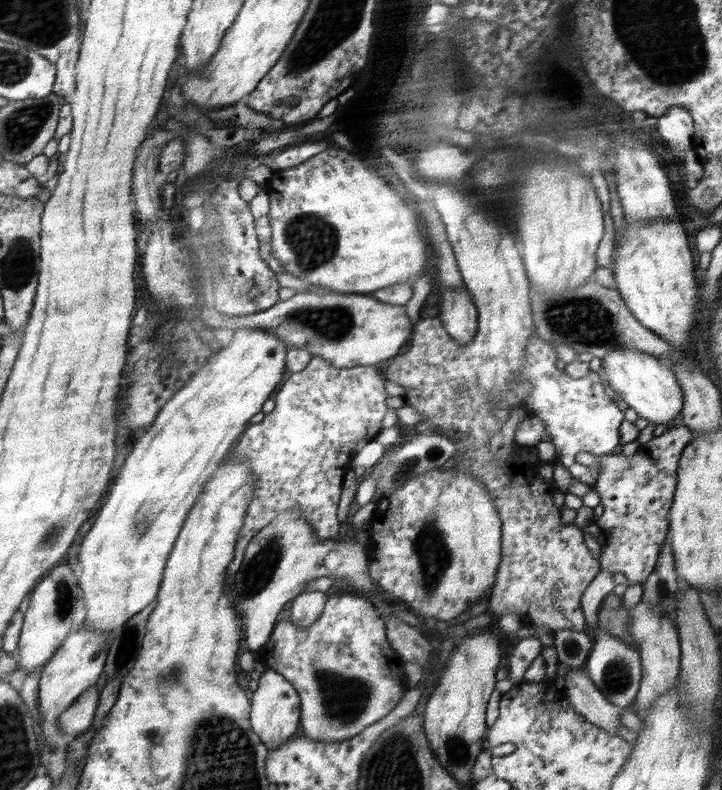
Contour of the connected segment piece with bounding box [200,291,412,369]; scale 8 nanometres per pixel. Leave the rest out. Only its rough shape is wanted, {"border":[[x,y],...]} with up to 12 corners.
{"border":[[305,291],[214,329],[261,328],[336,368],[378,364],[412,334],[404,307]]}

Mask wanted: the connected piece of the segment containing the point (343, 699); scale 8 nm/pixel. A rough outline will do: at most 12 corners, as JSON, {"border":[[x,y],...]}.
{"border":[[350,590],[255,651],[302,698],[310,740],[350,739],[409,686]]}

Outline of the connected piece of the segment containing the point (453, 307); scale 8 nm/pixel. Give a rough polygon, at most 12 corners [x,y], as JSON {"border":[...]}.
{"border":[[447,288],[439,319],[457,344],[473,342],[479,310],[468,290]]}

